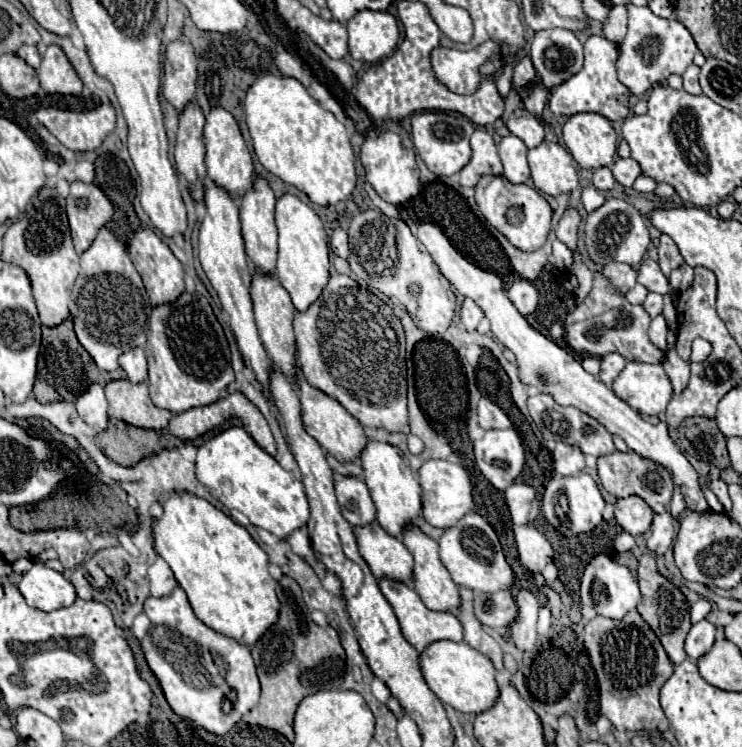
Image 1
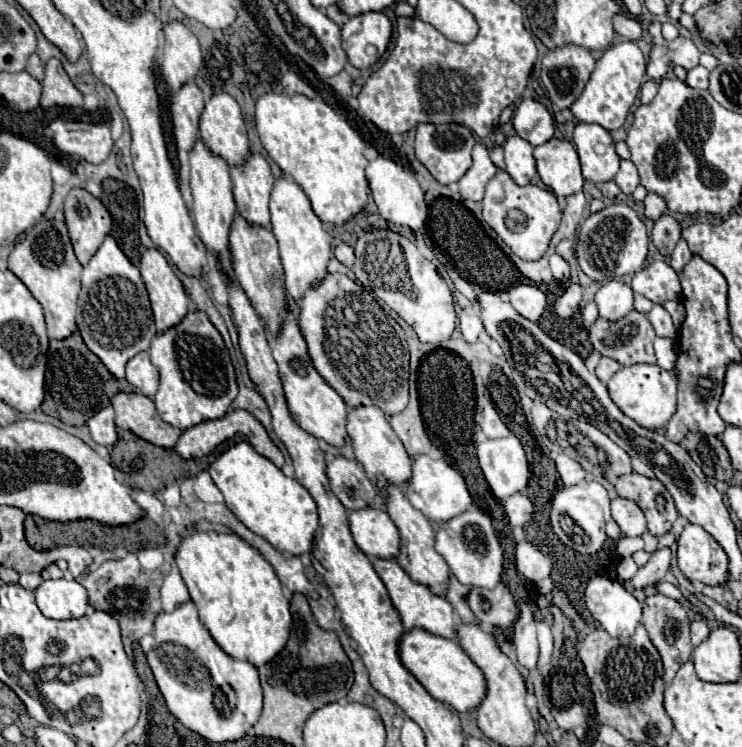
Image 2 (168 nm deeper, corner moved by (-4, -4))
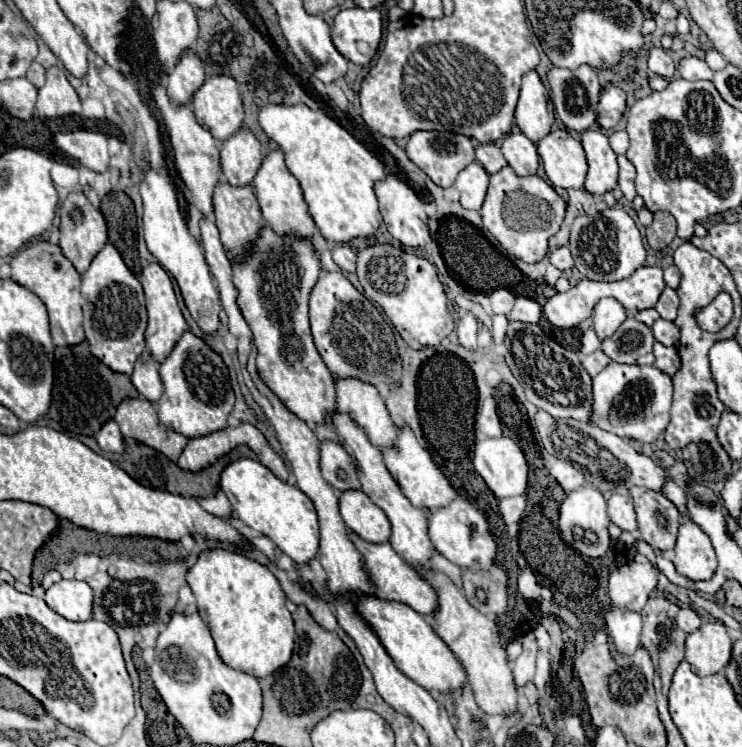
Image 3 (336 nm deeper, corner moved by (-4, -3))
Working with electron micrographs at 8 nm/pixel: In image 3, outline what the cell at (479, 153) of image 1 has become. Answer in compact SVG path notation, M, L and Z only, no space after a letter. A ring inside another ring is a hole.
M473 162L463 168L455 180L455 188L461 192L461 204L469 210L479 210L487 192L489 174L483 170L481 164Z

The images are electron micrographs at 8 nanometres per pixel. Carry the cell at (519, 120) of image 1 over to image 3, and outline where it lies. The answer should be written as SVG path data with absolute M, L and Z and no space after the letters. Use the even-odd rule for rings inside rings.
M535 70L527 72L521 82L521 96L515 110L515 124L521 132L531 140L539 142L543 136L549 134L555 116L551 118L549 110L549 92L543 86L539 74Z

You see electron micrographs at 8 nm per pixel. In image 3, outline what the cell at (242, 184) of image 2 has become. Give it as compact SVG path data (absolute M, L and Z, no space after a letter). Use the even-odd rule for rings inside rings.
M247 126L223 140L221 170L223 178L231 180L231 184L249 184L261 162L261 144Z

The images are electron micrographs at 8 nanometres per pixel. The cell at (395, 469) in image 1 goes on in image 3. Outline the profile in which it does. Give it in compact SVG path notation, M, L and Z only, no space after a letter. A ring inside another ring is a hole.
M335 378L337 392L337 410L347 412L369 436L371 444L383 448L395 444L395 426L385 408L379 390L359 378Z

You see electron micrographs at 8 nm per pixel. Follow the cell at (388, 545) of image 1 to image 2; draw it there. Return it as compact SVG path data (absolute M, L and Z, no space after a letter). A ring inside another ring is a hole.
M361 509L349 515L351 535L357 547L371 559L395 559L401 539L391 517L381 509Z

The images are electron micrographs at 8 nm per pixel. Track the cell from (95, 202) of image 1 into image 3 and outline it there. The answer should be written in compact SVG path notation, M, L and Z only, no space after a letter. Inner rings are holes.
M71 192L65 202L61 204L59 208L59 218L61 218L61 240L59 240L59 246L61 246L61 252L65 258L69 258L75 266L75 270L79 274L83 274L91 260L99 254L99 250L107 244L107 224L105 224L105 218L99 210L95 210L91 206L91 202L85 198L85 194L81 192Z

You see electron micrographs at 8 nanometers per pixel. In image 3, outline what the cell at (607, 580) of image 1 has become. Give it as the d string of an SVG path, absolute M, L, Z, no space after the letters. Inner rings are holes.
M611 608L605 614L605 624L617 652L629 656L639 648L641 616L637 612L619 612L617 608Z

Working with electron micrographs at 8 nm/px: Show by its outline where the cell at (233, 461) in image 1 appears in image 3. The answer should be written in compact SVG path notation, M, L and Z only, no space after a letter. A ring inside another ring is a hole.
M239 458L221 472L221 490L237 510L239 520L265 534L279 550L291 556L299 566L315 558L319 550L319 526L313 502L297 488L281 482L269 468L257 460Z

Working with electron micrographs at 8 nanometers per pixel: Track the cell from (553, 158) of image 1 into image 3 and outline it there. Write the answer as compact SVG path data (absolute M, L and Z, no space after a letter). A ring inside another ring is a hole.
M553 130L537 142L545 172L555 188L583 188L587 176L585 150L567 130Z

